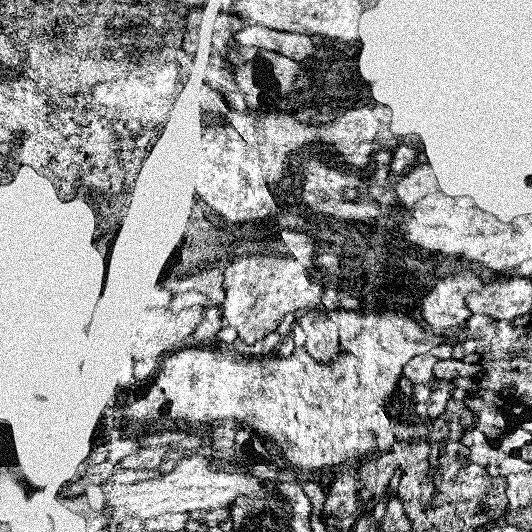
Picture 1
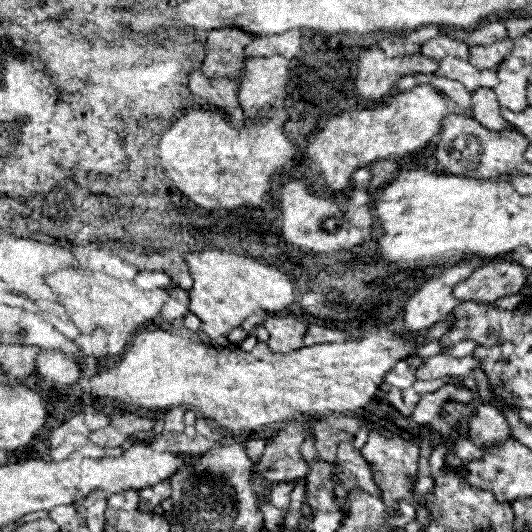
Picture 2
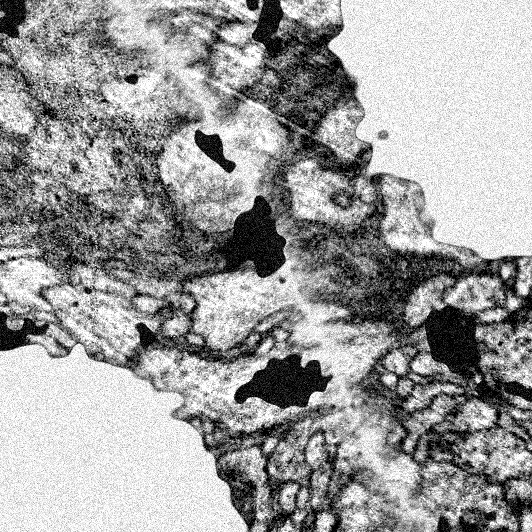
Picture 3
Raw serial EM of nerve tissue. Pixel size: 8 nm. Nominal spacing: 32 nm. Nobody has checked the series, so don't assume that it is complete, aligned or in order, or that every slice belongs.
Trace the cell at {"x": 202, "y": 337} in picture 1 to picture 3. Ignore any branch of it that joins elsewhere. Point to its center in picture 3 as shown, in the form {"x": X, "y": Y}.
{"x": 177, "y": 325}

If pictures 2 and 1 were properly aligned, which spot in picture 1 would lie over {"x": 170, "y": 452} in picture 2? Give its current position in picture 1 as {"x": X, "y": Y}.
{"x": 226, "y": 474}

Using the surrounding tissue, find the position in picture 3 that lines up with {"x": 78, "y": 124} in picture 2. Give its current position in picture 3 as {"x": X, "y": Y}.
{"x": 76, "y": 143}

